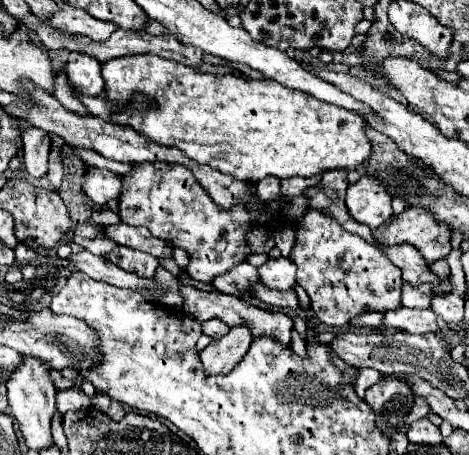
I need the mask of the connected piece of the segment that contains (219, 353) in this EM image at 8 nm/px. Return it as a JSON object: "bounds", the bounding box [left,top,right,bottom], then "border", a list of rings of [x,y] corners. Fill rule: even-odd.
{"bounds":[201,326,253,374],"border":[[[245,326],[231,328],[223,338],[213,340],[205,350],[201,350],[201,362],[207,374],[227,374],[231,372],[247,354],[253,334]]]}

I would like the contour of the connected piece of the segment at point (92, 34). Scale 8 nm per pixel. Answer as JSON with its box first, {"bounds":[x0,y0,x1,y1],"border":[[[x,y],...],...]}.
{"bounds":[47,4,117,42],"border":[[[65,4],[65,8],[61,12],[57,12],[53,18],[49,18],[47,22],[49,26],[65,32],[65,34],[73,34],[73,36],[87,36],[95,42],[103,42],[107,40],[117,28],[117,24],[111,22],[101,22],[93,16],[89,16],[85,10],[77,10],[71,8],[69,4]]]}

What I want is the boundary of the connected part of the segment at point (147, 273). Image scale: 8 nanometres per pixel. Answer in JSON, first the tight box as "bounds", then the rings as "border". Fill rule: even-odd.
{"bounds":[105,246,157,278],"border":[[[117,246],[109,254],[105,254],[105,260],[127,272],[133,272],[141,278],[153,278],[153,272],[157,270],[157,260],[153,260],[153,256],[149,256],[145,252],[137,252],[133,248]]]}

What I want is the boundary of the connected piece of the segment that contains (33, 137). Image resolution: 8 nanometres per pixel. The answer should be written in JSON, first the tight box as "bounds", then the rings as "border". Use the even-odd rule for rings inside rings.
{"bounds":[21,126,51,180],"border":[[[27,126],[21,132],[21,138],[23,138],[23,164],[29,176],[33,176],[35,180],[47,176],[47,170],[49,170],[47,156],[51,148],[49,134],[35,126]]]}

